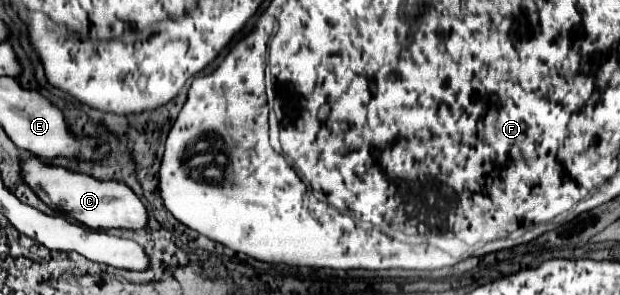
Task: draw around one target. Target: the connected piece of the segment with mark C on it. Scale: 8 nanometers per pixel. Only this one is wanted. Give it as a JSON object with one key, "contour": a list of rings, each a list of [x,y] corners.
{"contour":[[[35,154],[21,156],[21,178],[23,182],[55,212],[65,214],[81,222],[87,228],[107,230],[107,228],[143,228],[147,222],[145,204],[121,182],[101,182],[87,174],[73,172],[61,166],[51,166]]]}

